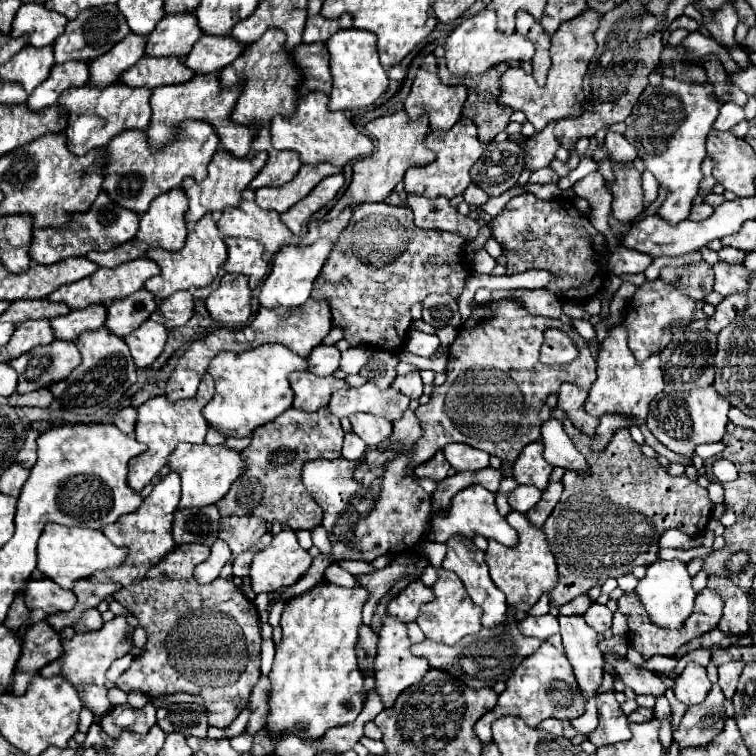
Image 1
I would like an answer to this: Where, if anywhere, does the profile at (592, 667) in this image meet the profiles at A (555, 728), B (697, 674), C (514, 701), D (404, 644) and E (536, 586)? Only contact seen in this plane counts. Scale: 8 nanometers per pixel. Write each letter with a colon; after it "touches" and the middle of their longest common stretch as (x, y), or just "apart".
A: apart
B: apart
C: touches (575, 676)
D: apart
E: apart

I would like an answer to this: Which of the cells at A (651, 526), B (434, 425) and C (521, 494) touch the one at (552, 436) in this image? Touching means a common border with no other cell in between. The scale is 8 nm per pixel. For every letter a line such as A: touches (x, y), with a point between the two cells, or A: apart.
A: touches (578, 451)
B: touches (539, 432)
C: apart

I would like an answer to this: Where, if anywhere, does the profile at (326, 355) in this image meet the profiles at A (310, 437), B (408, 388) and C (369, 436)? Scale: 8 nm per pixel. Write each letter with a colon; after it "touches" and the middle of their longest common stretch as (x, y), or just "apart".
A: apart
B: apart
C: apart

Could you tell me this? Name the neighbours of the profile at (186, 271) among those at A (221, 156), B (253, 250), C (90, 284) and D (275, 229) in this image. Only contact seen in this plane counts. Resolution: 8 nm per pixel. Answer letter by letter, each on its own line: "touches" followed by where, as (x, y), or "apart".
A: touches (199, 221)
B: touches (226, 252)
C: touches (153, 275)
D: touches (219, 230)

